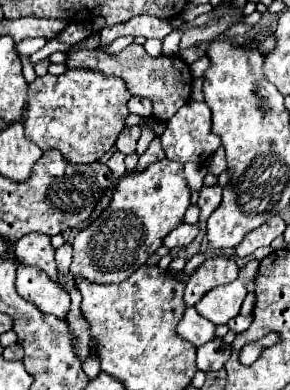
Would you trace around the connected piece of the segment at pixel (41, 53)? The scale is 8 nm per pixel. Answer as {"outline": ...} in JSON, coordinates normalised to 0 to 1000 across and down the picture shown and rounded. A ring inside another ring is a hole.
{"outline":[[[166,105],[162,113],[128,131],[128,136],[117,136],[100,146],[100,154],[107,162],[117,167],[121,162],[134,159],[145,151],[155,151],[169,146],[179,136],[186,133],[217,133],[217,136],[234,136],[238,128],[245,126],[245,115],[228,115],[221,110],[210,110],[203,105]]]}

